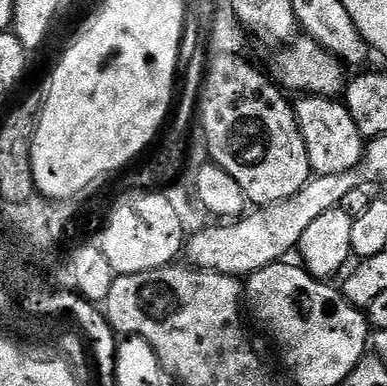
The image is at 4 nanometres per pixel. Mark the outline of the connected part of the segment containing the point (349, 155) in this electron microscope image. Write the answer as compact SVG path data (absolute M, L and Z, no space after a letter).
M301 95L296 100L297 122L307 147L310 170L317 175L339 175L358 168L365 156L366 142L359 127L355 127L355 119L351 119L348 107L332 97Z

